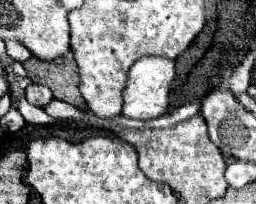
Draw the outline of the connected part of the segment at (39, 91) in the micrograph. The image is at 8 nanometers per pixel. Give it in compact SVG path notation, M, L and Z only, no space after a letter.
M29 84L25 88L25 94L27 94L27 100L33 104L33 106L47 106L51 100L53 100L53 94L47 86L41 86L41 84Z

